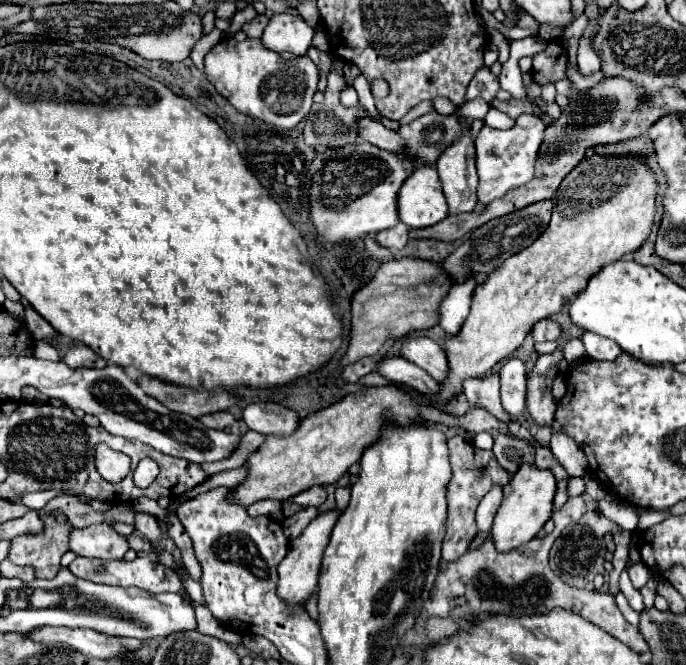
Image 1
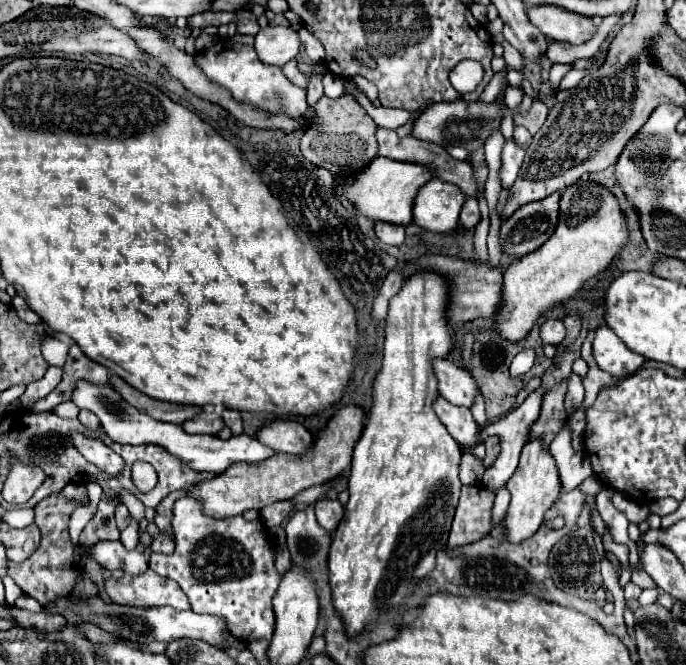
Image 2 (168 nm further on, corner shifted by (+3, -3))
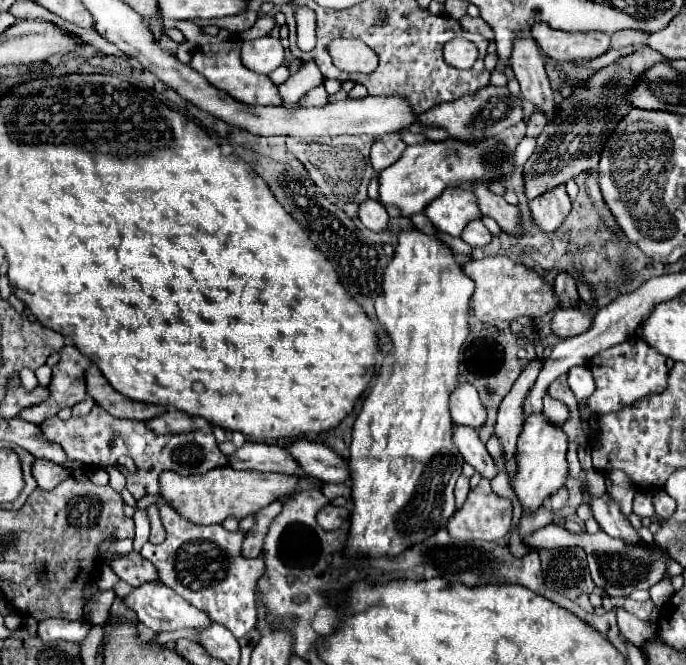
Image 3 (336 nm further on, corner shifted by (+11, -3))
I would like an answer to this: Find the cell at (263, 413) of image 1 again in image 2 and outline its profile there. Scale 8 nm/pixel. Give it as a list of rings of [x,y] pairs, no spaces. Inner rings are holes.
[[[273,421],[263,425],[257,433],[257,439],[277,453],[303,455],[315,443],[315,437],[297,421]]]

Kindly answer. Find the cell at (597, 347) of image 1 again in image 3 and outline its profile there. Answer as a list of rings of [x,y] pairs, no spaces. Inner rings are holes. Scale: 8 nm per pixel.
[[[633,337],[625,343],[619,343],[615,347],[603,349],[599,355],[595,355],[589,361],[589,369],[595,379],[595,391],[593,395],[583,403],[593,413],[609,413],[619,411],[621,407],[635,403],[637,399],[643,399],[651,393],[659,393],[667,385],[667,367],[665,357],[657,351],[653,351],[643,339]]]

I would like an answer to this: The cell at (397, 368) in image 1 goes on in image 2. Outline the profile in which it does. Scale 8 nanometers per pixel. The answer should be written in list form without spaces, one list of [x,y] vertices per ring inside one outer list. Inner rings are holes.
[[[439,397],[433,407],[435,407],[435,413],[439,415],[441,423],[447,427],[449,435],[457,443],[461,443],[465,447],[473,447],[473,445],[479,443],[479,433],[481,431],[479,431],[479,425],[475,423],[469,409],[455,407],[455,405],[447,403],[443,397]]]

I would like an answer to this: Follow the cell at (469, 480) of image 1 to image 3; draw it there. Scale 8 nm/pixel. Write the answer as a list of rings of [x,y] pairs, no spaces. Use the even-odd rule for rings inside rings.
[[[481,479],[481,483],[469,491],[467,501],[461,509],[455,511],[455,515],[447,523],[447,531],[453,539],[485,539],[485,541],[497,541],[505,537],[511,531],[511,513],[513,505],[509,499],[497,497],[491,491],[491,481]]]

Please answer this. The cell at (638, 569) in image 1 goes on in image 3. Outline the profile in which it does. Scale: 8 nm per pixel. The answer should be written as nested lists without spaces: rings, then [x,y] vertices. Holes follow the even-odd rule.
[[[623,605],[617,607],[617,623],[619,623],[621,635],[623,635],[627,641],[635,643],[637,647],[641,647],[641,643],[645,643],[645,641],[651,637],[651,629],[649,629],[641,619],[633,617],[631,613],[627,613],[627,611],[623,609]]]

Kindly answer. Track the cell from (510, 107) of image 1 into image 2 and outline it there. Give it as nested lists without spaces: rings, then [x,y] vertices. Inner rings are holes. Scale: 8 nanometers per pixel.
[[[535,101],[533,107],[531,107],[531,111],[519,113],[519,115],[515,115],[513,119],[515,119],[515,125],[523,125],[523,127],[527,127],[531,133],[537,133],[537,131],[541,129],[541,125],[545,123],[545,119],[547,119],[547,111],[549,111],[549,109],[547,109],[541,101]]]

